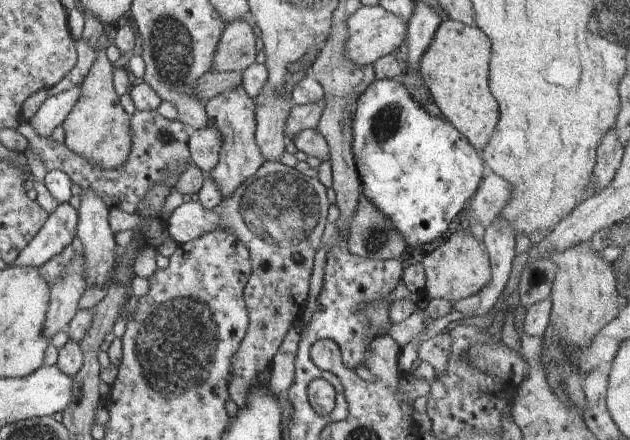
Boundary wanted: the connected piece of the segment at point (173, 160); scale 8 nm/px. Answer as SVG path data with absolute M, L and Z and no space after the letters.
M134 111L130 120L131 147L126 162L118 169L107 171L100 167L93 167L87 160L74 154L66 148L64 143L57 144L50 137L39 137L31 126L22 121L16 130L26 139L27 148L44 164L45 170L62 171L72 183L78 184L80 188L90 188L95 195L101 198L106 208L112 207L132 214L136 212L138 202L150 185L163 179L163 174L178 169L178 173L184 172L192 165L187 147L189 134L185 132L180 121L166 119L157 111Z

